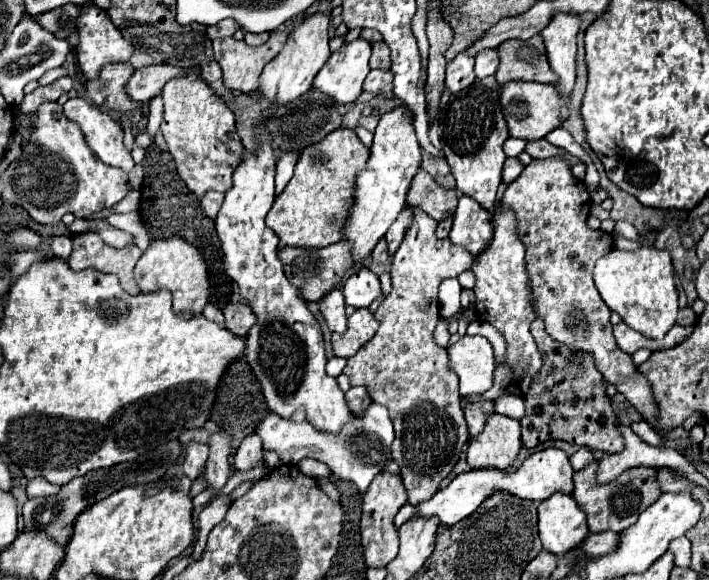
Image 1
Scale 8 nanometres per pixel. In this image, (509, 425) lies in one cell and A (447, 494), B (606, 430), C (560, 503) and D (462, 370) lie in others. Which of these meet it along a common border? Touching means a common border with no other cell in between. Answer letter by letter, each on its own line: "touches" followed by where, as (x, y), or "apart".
A: touches (489, 467)
B: touches (520, 433)
C: apart
D: apart

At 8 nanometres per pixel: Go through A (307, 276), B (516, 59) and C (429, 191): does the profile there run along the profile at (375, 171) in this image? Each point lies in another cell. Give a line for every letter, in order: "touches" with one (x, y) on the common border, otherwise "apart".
A: touches (351, 249)
B: apart
C: touches (410, 185)

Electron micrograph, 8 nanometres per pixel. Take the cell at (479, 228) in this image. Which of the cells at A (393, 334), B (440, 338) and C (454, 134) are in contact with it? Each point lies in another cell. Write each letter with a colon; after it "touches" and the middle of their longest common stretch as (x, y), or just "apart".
A: touches (462, 246)
B: apart
C: touches (477, 202)

